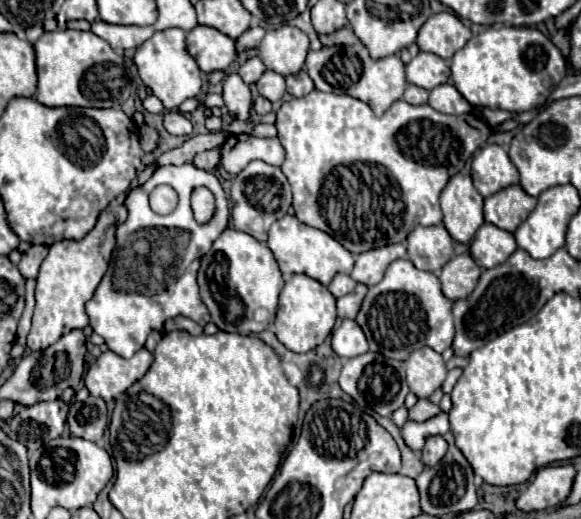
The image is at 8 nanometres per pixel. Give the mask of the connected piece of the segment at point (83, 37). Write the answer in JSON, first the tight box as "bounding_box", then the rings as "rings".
{"bounding_box":[34,28,130,108],"rings":[[[70,28],[44,32],[34,42],[34,50],[38,72],[38,88],[34,96],[44,106],[120,108],[128,98],[130,80],[124,68],[124,58],[94,32]]]}

